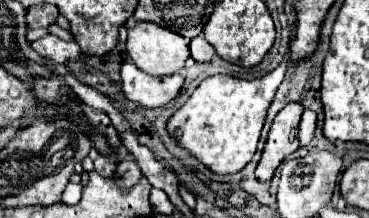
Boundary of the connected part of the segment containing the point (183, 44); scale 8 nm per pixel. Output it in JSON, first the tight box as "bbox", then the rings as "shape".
{"bbox":[127,22,189,76],"shape":[[[137,22],[129,28],[127,54],[147,74],[167,76],[183,68],[189,58],[189,40],[153,22]]]}

